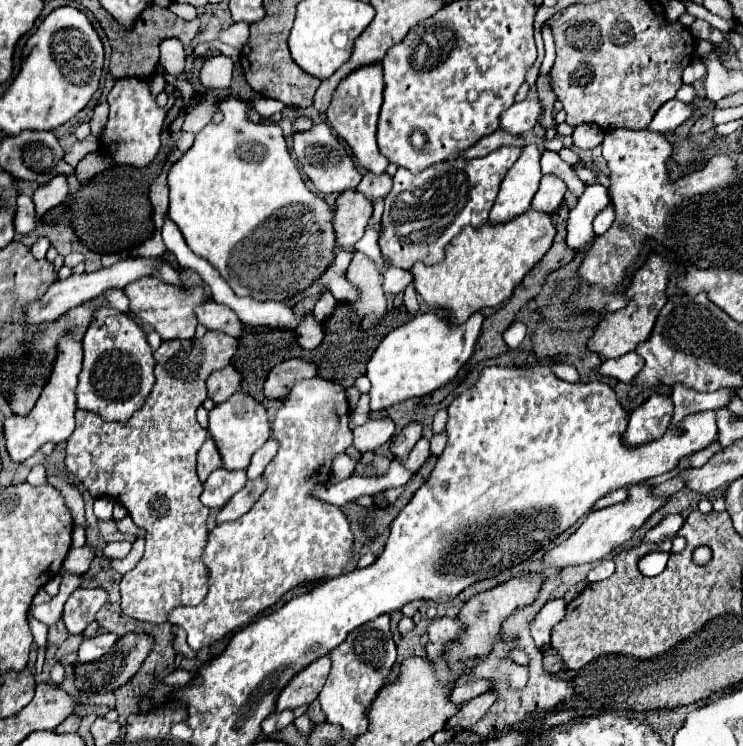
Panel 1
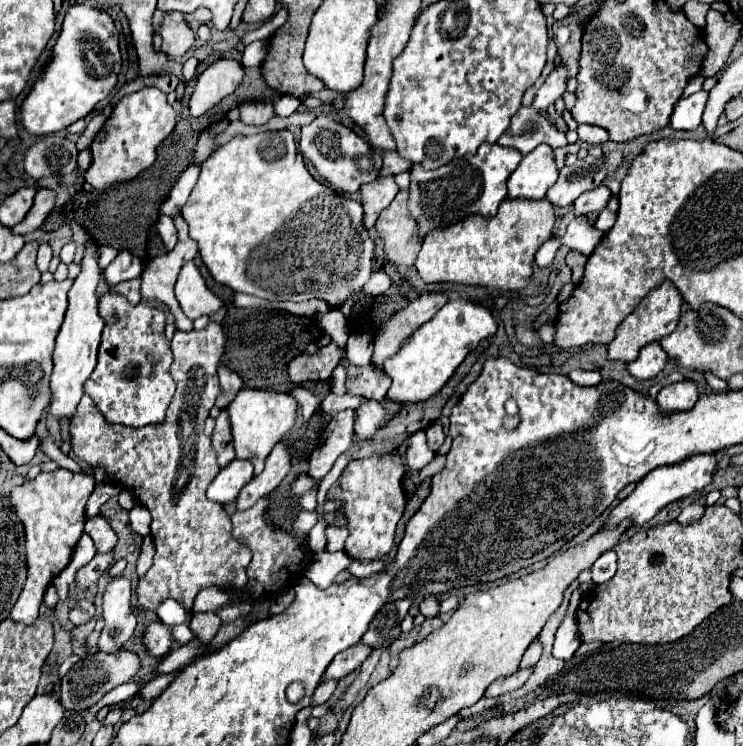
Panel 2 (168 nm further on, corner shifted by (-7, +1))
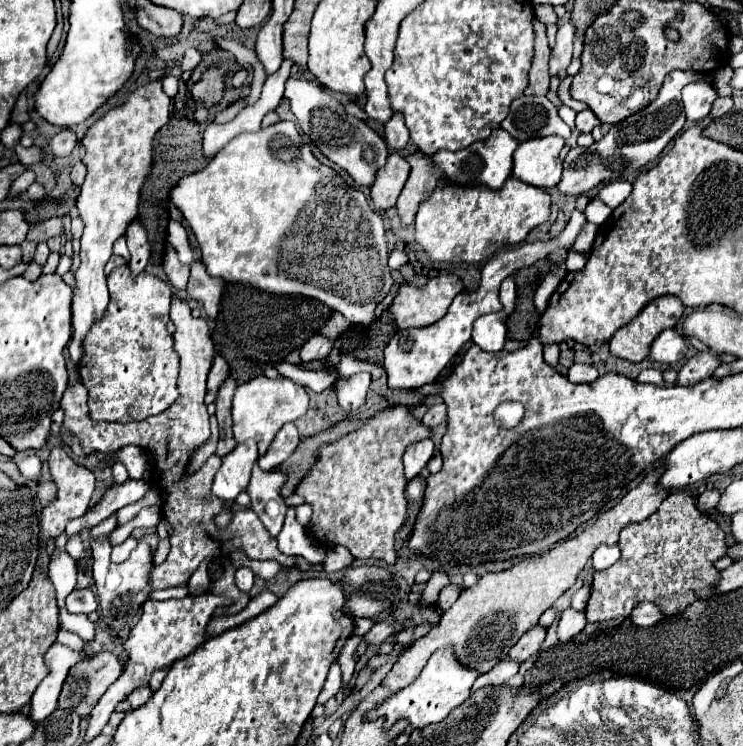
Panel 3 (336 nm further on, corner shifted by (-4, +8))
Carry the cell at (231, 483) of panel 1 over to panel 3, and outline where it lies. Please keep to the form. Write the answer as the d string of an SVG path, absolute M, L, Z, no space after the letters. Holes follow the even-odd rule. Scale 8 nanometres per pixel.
M254 441L236 445L226 457L222 457L222 467L218 469L212 493L224 501L234 501L240 491L246 489L254 461L258 459L258 449Z

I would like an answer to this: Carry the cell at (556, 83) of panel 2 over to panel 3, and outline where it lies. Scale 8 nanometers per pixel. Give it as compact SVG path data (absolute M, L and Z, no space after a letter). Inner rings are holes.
M564 21L558 27L556 47L552 49L550 55L550 69L548 69L550 77L556 77L562 69L568 69L572 61L572 41L574 41L574 25L570 21Z

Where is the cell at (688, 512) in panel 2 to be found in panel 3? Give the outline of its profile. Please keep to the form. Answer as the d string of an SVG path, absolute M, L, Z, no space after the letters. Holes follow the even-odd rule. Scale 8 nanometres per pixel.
M708 489L708 491L704 491L704 493L698 495L698 499L696 499L696 507L698 507L700 511L712 511L712 509L716 507L718 501L720 501L718 491L716 491L716 489Z

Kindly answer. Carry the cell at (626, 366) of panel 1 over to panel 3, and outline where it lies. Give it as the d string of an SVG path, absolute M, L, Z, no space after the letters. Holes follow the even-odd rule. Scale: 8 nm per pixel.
M666 329L662 331L654 341L652 341L652 347L650 347L650 355L648 359L650 361L656 361L656 363L666 363L666 365L674 365L678 361L682 361L688 353L688 343L686 339L674 331L674 329Z

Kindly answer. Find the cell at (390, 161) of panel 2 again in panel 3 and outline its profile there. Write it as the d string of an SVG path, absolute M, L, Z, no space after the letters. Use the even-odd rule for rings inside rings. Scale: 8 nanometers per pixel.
M394 113L392 119L384 125L384 141L390 151L400 151L408 145L408 127L404 125L402 115Z

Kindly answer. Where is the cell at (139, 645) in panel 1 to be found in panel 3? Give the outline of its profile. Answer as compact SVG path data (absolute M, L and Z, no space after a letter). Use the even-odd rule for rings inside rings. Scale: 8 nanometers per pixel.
M110 651L86 655L72 671L68 671L58 707L88 717L104 691L120 677L120 671L124 671L124 665Z

